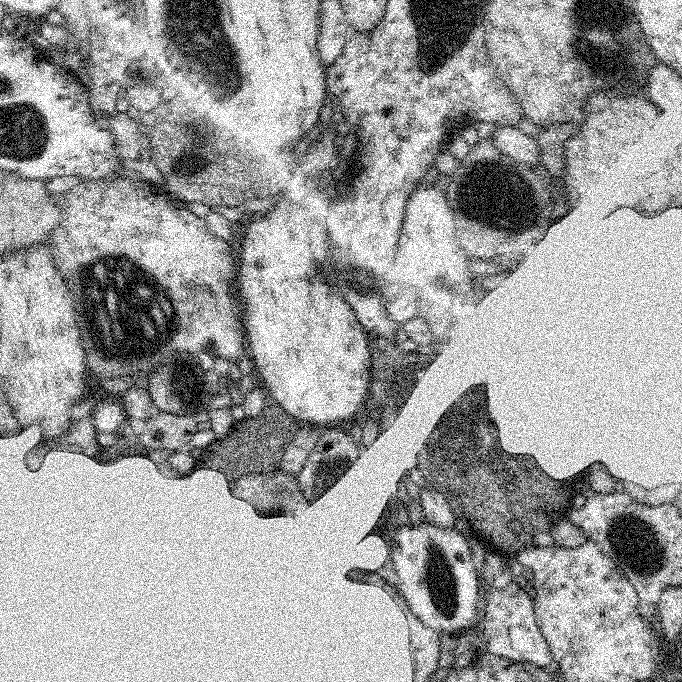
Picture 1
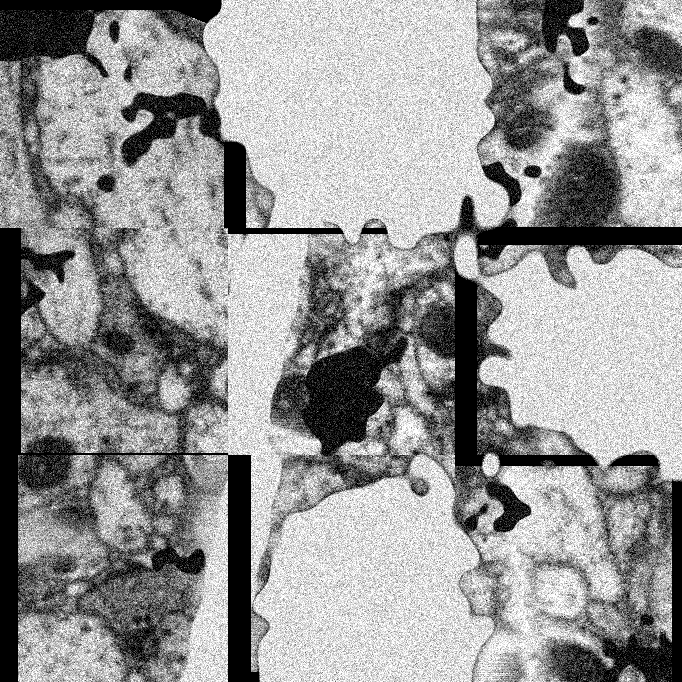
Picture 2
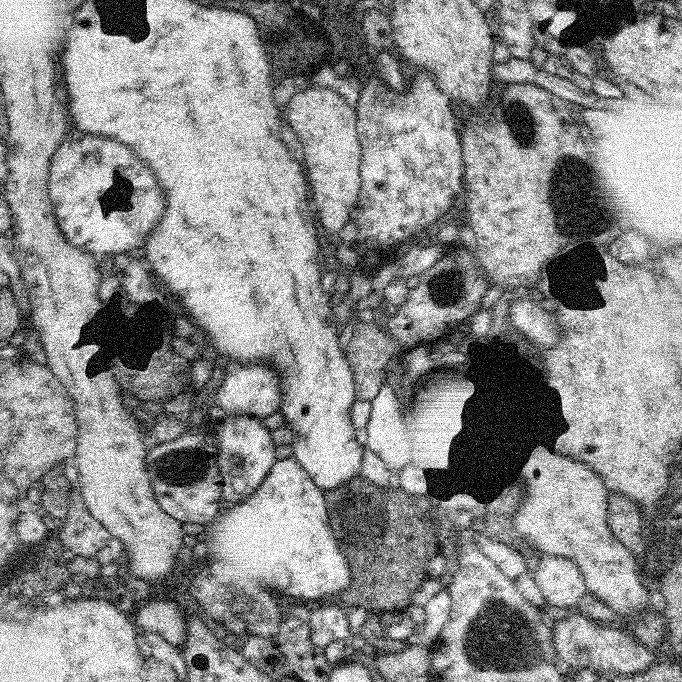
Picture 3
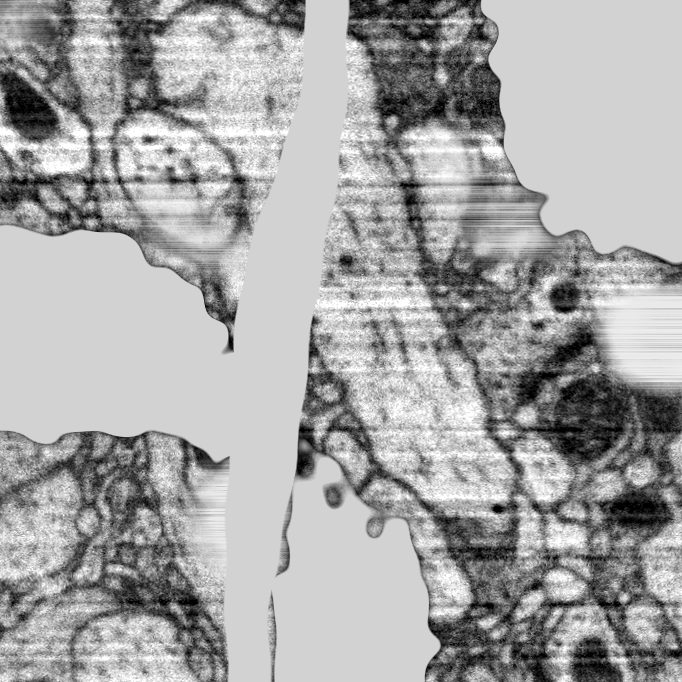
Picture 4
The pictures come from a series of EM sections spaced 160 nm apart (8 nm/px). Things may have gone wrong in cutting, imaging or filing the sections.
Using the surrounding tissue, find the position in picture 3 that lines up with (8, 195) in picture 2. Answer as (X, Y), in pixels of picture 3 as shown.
(32, 159)

